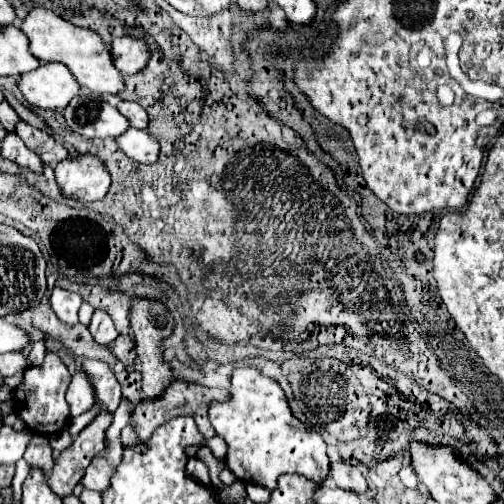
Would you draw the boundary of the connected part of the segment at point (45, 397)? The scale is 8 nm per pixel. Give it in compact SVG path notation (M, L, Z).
M53 351L45 355L45 361L39 367L29 365L23 373L21 385L15 387L15 401L17 401L17 415L25 421L27 429L35 435L51 437L59 433L67 421L69 421L69 403L65 401L65 391L71 381L67 365L61 361L61 357Z

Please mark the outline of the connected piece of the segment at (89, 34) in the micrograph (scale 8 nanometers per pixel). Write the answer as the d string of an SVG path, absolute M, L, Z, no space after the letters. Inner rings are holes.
M45 7L31 9L21 29L27 33L31 53L35 53L35 57L39 57L41 61L59 61L67 65L71 73L75 75L75 79L79 81L79 85L89 87L95 93L117 95L123 91L125 87L123 77L111 61L111 51L95 31L75 27Z

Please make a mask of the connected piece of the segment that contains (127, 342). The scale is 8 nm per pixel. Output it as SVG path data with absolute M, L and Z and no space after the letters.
M119 335L113 343L113 353L119 361L125 363L127 369L133 369L137 353L135 353L135 341L129 335Z

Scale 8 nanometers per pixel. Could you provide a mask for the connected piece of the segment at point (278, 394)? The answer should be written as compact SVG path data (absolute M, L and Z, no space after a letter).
M253 365L233 371L229 399L209 403L209 421L229 447L225 467L245 483L275 489L277 477L283 473L299 473L313 481L323 481L329 475L331 465L321 433L303 425L291 413L279 383Z

